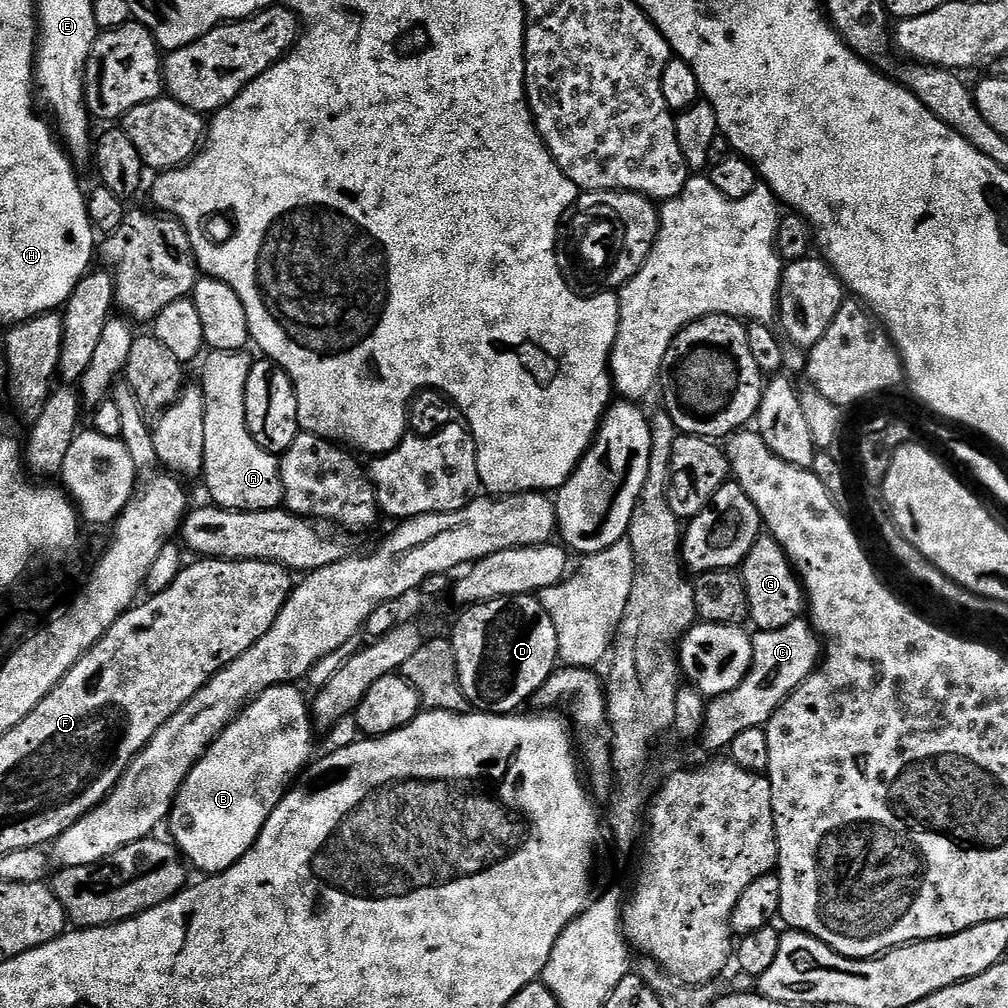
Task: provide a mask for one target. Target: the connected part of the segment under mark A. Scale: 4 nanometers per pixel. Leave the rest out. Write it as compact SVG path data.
M209 351L203 357L204 401L206 402L206 458L202 483L212 495L211 503L217 508L229 508L235 512L257 512L281 507L284 499L284 487L280 481L280 461L273 453L262 450L246 426L246 378L254 363L251 351L214 352Z

